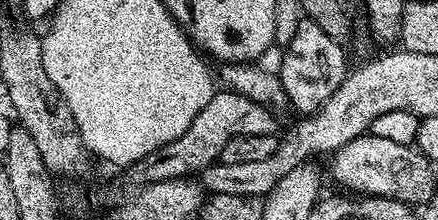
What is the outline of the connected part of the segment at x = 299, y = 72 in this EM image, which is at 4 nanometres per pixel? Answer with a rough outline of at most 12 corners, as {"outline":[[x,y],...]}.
{"outline":[[305,19],[278,76],[297,114],[316,113],[350,72],[345,46]]}

